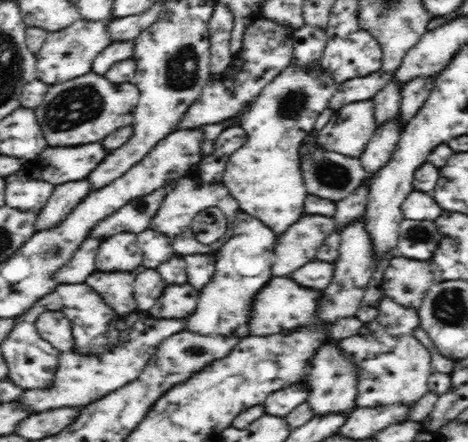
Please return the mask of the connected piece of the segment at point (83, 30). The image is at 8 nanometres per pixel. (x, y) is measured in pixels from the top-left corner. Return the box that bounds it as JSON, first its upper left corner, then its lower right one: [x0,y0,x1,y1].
[35,16,116,85]

